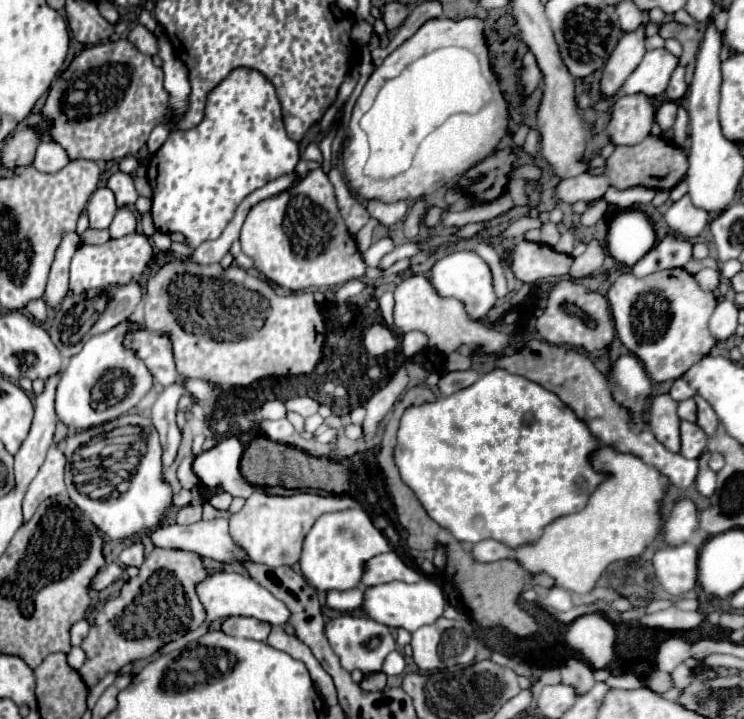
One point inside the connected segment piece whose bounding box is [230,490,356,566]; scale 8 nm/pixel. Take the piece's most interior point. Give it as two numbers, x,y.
270,528

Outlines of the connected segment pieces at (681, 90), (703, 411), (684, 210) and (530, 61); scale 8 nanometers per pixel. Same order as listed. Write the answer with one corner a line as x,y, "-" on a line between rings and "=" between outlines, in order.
678,66
670,78
670,84
666,88
666,98
672,102
680,102
688,92
688,84
684,82
684,68
=
694,396
696,404
698,404
698,426
708,434
708,436
714,436
716,432
716,426
718,426
718,416
716,412
712,412
712,406
702,398
702,396
=
686,194
682,200
674,202
668,212
664,214
664,220
666,224
670,226
670,230
680,236
680,238
696,238
708,224
708,214
700,208
696,208
692,202
690,202
690,196
=
526,52
524,58
522,58
522,70
520,70
522,92
526,96
530,96
536,90
536,86
540,84
540,80
542,80
542,72
540,72
540,68
536,64
536,58
534,58
532,52

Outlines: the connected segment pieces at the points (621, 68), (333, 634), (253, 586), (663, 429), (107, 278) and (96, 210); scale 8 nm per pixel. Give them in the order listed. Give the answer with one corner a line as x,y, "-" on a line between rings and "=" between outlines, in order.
640,26
636,32
624,34
620,38
612,56
604,64
602,76
600,76
600,96
602,98
612,98
612,96
620,94
622,84
636,70
636,66
640,64
644,54
646,54
644,26
=
340,616
340,618
330,620
326,624
326,636
328,636
328,642
330,642
332,650
340,658
342,668
348,670
348,672
350,670
362,670
364,674
380,672
384,658
396,646
388,626
378,624
378,622
374,622
370,618
364,618
364,616
=
212,572
202,582
196,584
196,594
200,602
206,608
206,620
202,624
202,630
208,628
210,622
218,618
230,618
230,616
252,616
264,622
270,622
272,626
284,626
288,622
288,608
284,602
276,600
266,588
256,584
250,576
242,576
236,572
=
668,394
656,396
650,404
650,430
670,452
680,452
680,418
676,408
678,402
674,402
=
128,234
124,238
110,238
100,246
80,244
70,262
70,290
74,294
92,290
92,288
108,288
108,286
124,286
136,276
142,276
152,260
152,246
144,234
=
100,186
88,200
90,228
108,228
114,214
118,212
114,192
108,186

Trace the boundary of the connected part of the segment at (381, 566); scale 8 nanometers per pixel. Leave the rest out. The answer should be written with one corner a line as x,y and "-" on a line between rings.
386,552
370,558
364,564
364,574
362,574
362,586
376,586
376,584
386,584
392,580
402,580
402,582
416,582
420,580
420,574
412,568
408,568
396,552

